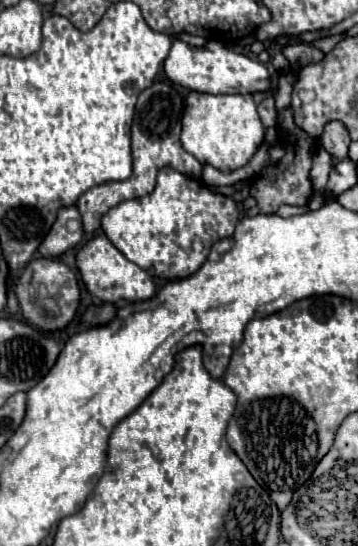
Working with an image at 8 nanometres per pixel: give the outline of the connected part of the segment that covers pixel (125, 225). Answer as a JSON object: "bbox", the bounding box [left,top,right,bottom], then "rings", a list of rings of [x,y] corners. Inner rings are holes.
{"bbox":[103,167,239,281],"rings":[[[165,167],[159,171],[153,193],[139,197],[139,199],[123,201],[103,215],[103,233],[129,261],[133,261],[135,265],[139,265],[151,275],[173,281],[173,279],[185,279],[193,275],[207,259],[213,243],[217,243],[219,239],[231,237],[237,223],[239,223],[239,207],[231,197],[213,193],[201,181],[189,179],[181,175],[179,171]]]}

